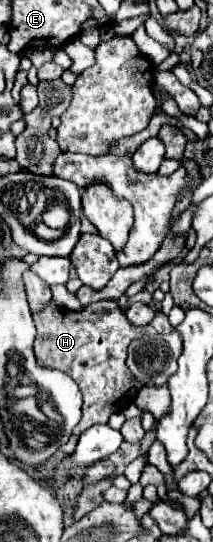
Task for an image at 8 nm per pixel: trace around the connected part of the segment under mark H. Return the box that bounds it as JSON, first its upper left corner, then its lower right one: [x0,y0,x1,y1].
[33,301,173,455]

